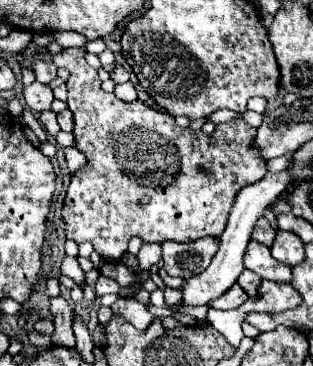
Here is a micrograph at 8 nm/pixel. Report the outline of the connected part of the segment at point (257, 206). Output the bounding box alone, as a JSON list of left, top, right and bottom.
[182,172,290,306]

